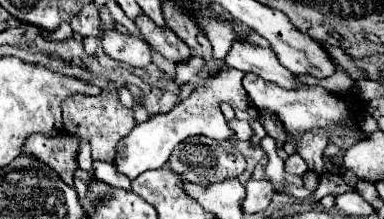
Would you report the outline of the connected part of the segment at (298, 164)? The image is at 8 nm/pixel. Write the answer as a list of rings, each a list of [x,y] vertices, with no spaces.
[[[292,154],[286,158],[286,172],[294,176],[302,176],[306,172],[306,162],[298,154]]]

